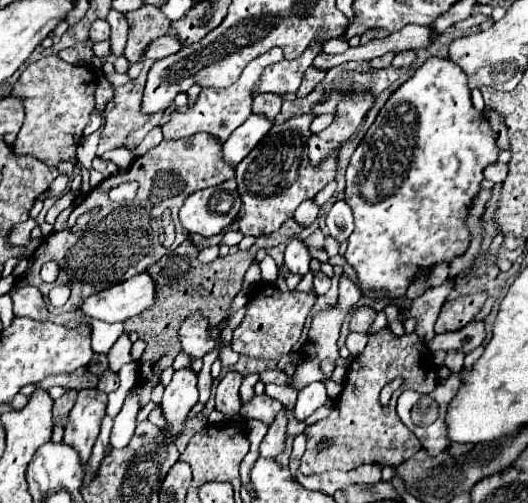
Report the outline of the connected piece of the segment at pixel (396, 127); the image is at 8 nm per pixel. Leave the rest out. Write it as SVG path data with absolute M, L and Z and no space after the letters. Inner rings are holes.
M430 58L388 98L346 168L344 202L354 212L356 228L348 238L344 258L356 272L362 296L372 300L402 298L420 270L450 264L468 250L470 230L466 216L480 192L484 168L498 162L498 152L490 124L472 106L466 74L450 60Z

